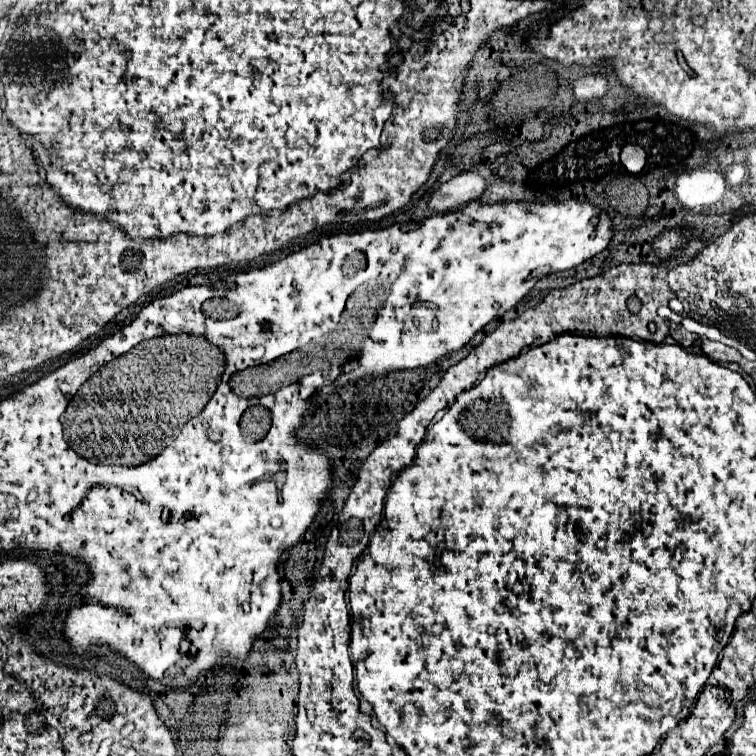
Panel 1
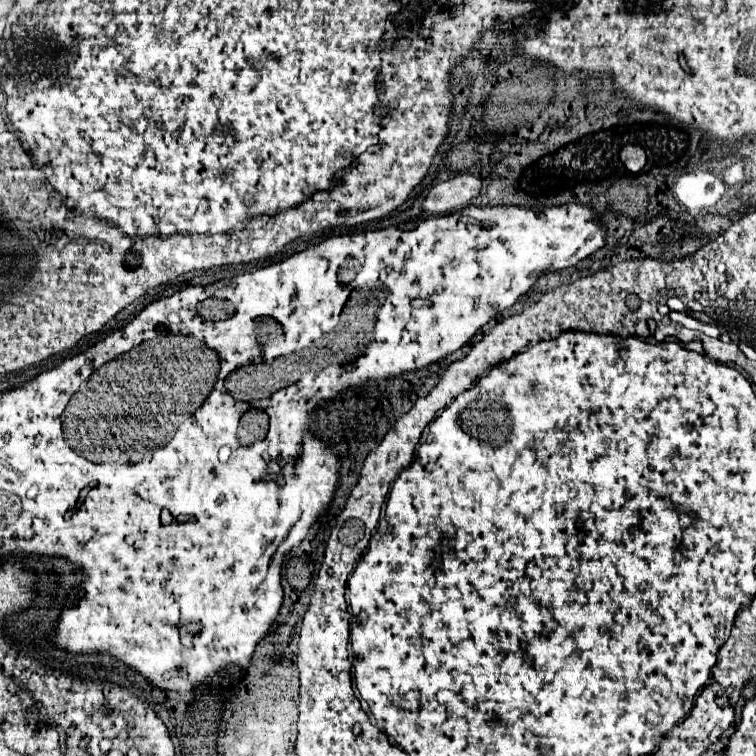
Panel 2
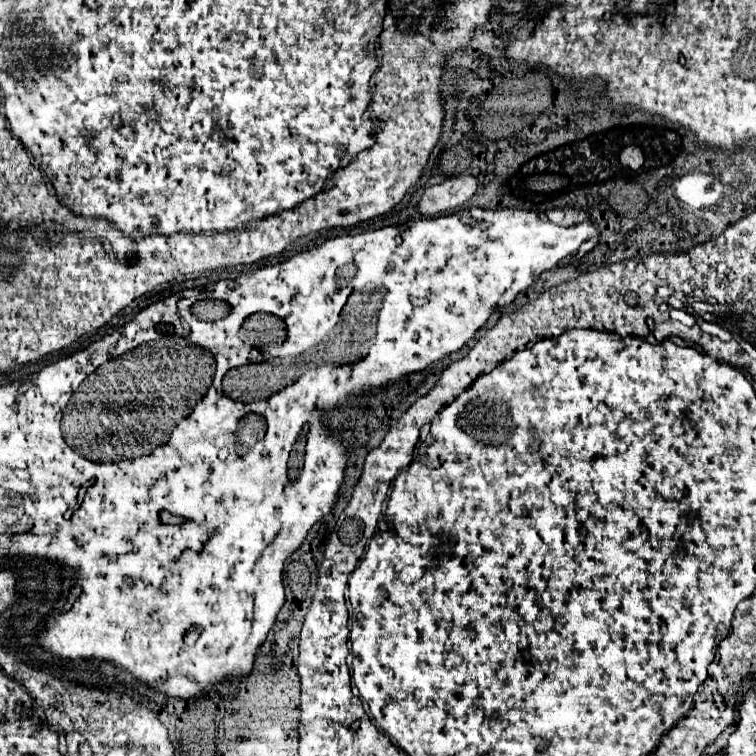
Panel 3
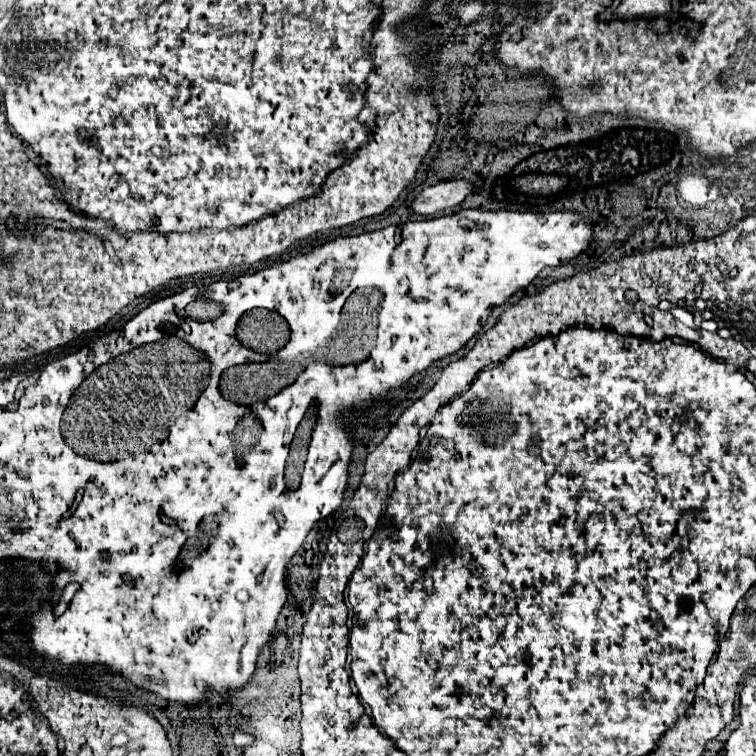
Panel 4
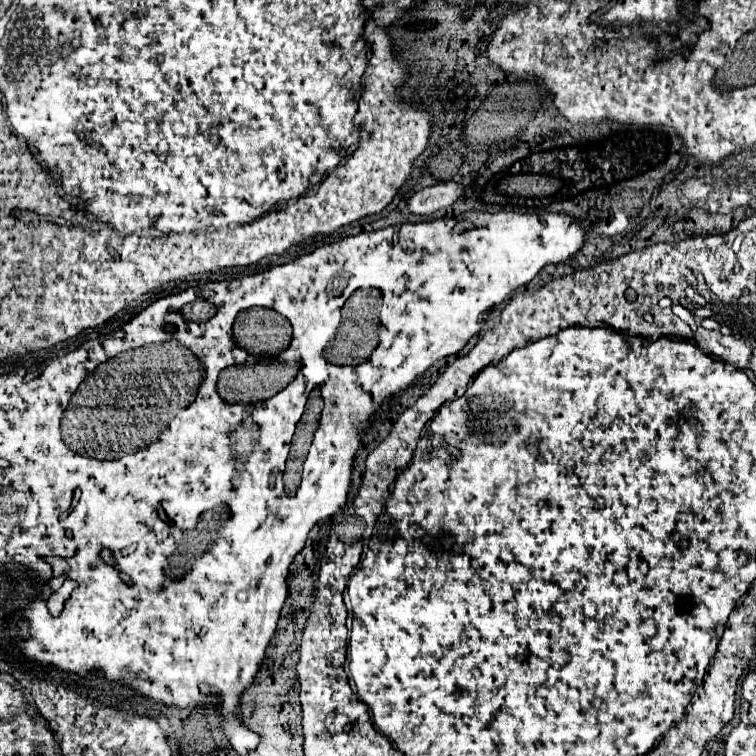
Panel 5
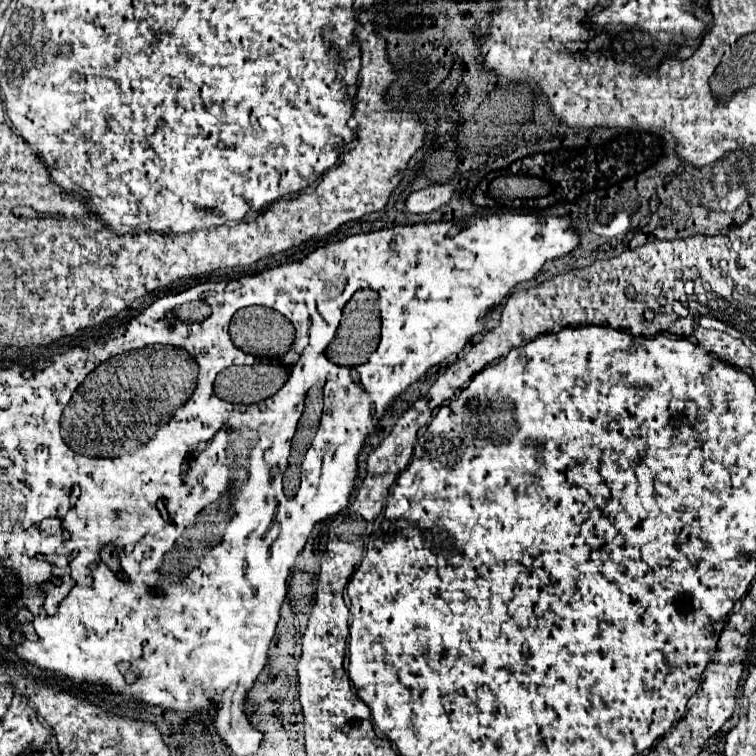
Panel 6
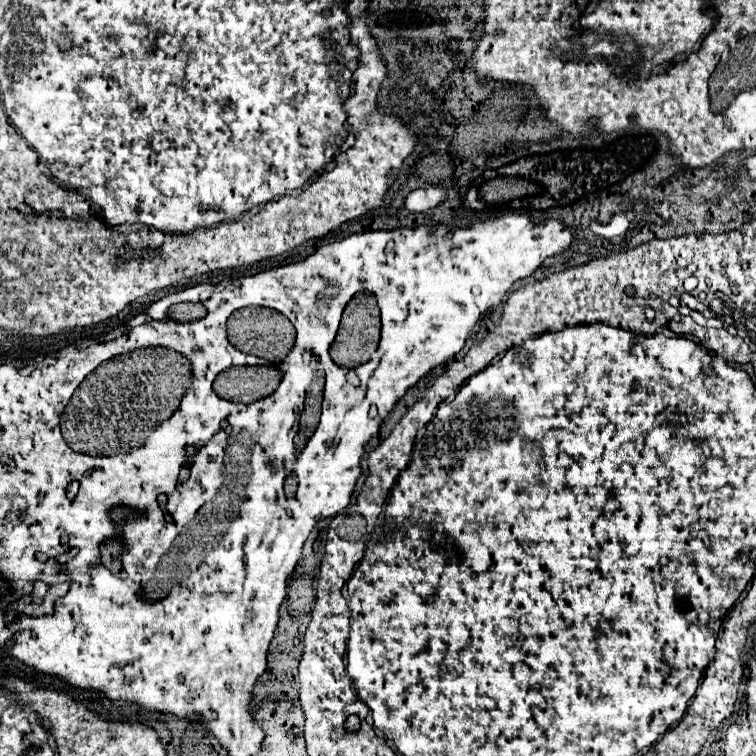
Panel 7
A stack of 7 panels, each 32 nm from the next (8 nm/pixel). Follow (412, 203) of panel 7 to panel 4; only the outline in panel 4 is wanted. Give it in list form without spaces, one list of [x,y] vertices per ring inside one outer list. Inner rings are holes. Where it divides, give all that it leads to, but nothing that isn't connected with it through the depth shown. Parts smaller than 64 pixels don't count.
[[[444,180],[436,186],[424,188],[412,204],[412,210],[422,216],[432,216],[460,206],[472,192],[474,184],[470,180]]]

